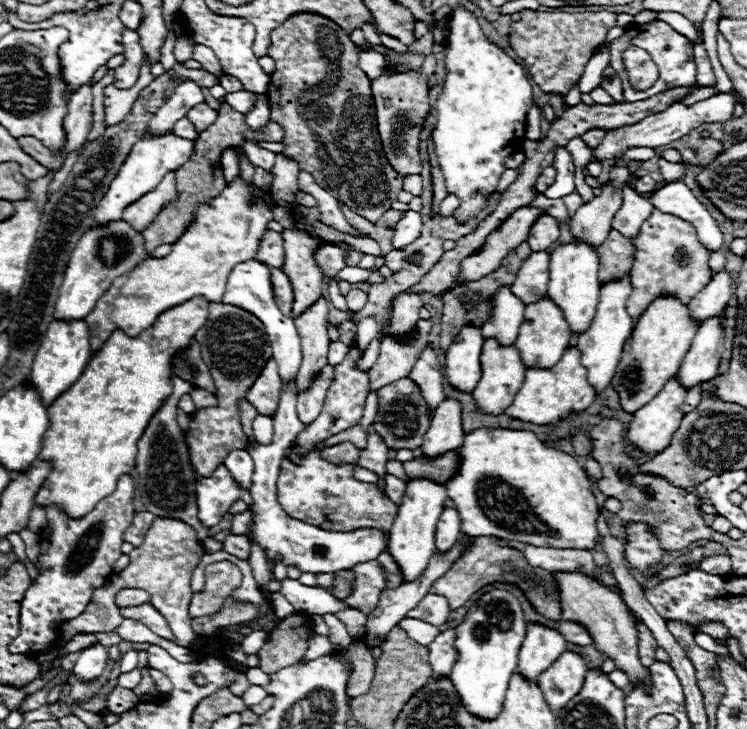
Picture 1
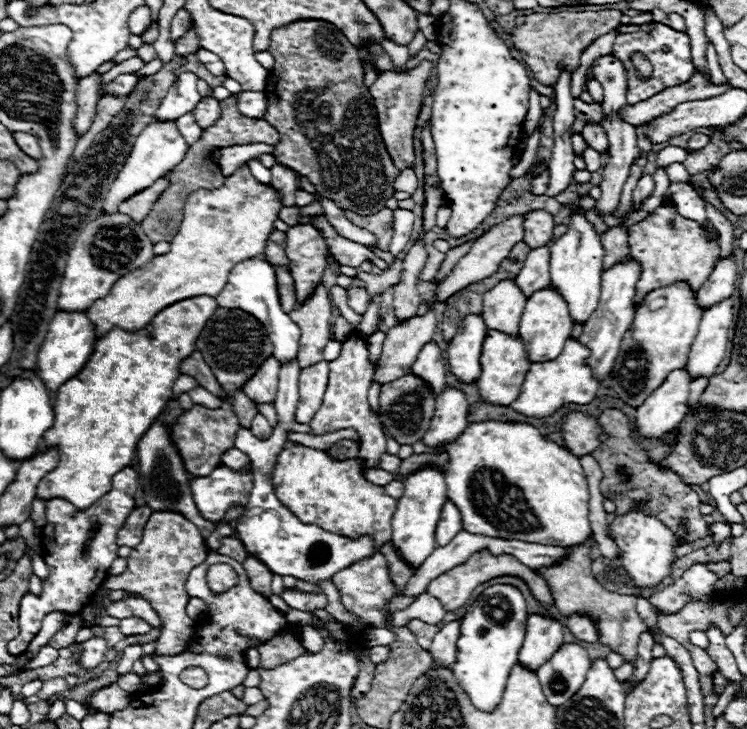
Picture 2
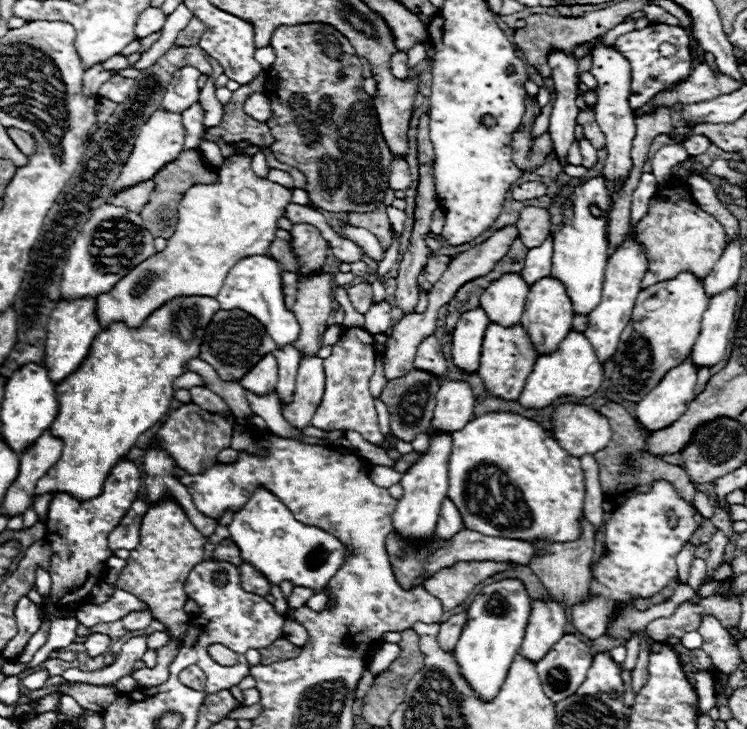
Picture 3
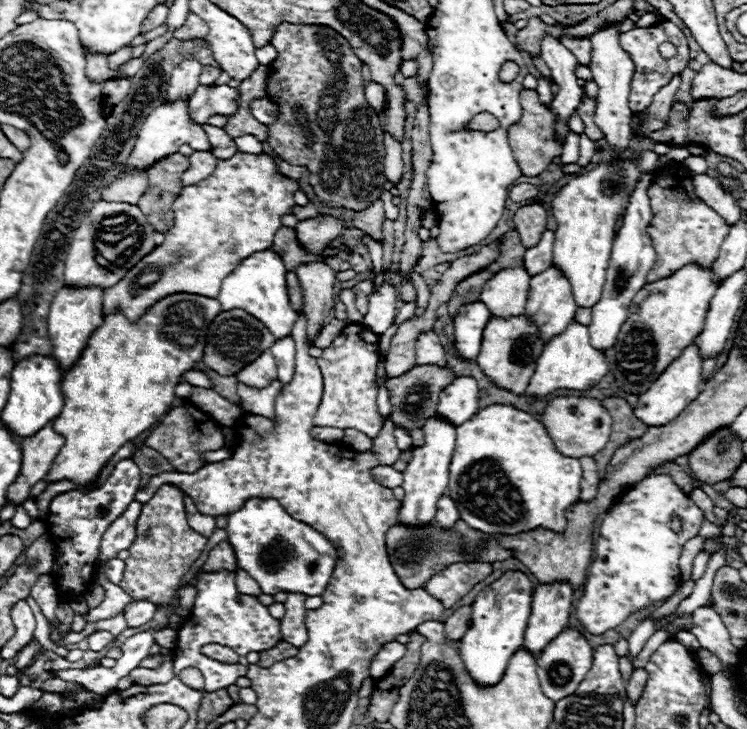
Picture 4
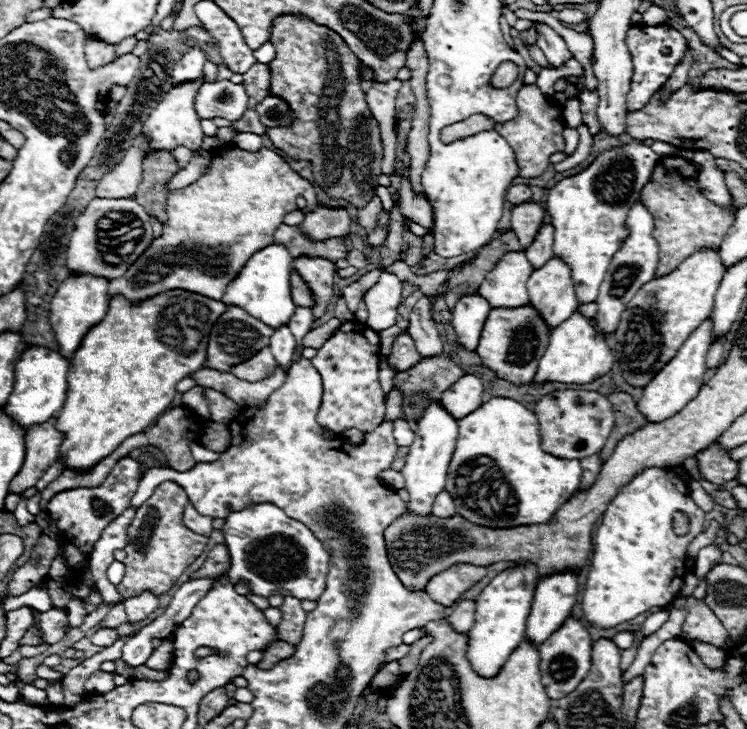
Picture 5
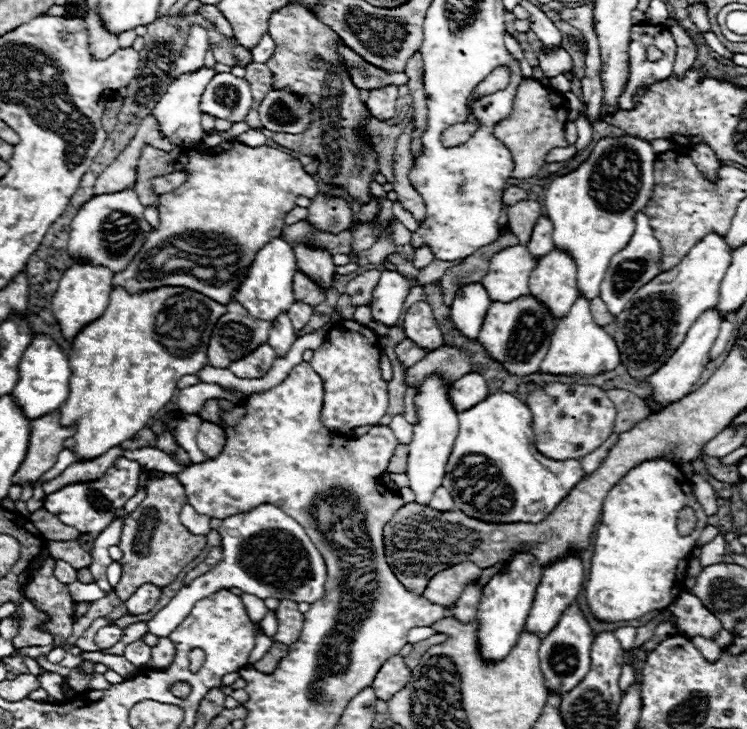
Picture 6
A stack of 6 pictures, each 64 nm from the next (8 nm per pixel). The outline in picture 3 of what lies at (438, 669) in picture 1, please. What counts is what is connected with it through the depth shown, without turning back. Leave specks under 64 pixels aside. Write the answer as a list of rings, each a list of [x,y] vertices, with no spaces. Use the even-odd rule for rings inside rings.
[[[460,612],[460,614],[454,614],[450,620],[446,620],[440,628],[440,634],[438,634],[438,642],[444,650],[454,650],[460,634],[462,634],[462,628],[468,620],[468,614],[466,612]]]

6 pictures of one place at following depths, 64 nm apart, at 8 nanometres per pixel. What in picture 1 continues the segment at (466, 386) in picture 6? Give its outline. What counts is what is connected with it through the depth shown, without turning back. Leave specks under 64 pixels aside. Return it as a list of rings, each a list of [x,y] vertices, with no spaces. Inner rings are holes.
[[[444,398],[432,418],[432,426],[424,436],[424,456],[440,456],[458,448],[464,440],[462,428],[462,406],[454,398]]]

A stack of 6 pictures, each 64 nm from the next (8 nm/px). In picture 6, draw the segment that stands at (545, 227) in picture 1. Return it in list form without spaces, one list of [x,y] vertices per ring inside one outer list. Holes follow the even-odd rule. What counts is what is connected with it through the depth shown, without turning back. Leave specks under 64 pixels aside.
[[[520,200],[514,206],[508,206],[508,230],[516,234],[520,244],[530,242],[532,224],[542,214],[542,208],[534,200]]]

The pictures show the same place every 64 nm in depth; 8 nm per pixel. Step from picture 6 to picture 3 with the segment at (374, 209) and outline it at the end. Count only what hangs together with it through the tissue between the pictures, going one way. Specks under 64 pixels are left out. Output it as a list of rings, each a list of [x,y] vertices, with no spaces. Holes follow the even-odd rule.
[[[380,204],[374,212],[366,212],[366,214],[352,212],[352,214],[348,214],[348,222],[350,222],[350,226],[370,230],[378,238],[382,248],[388,248],[388,242],[392,242],[392,238],[390,238],[390,220],[386,216],[386,206],[384,204]]]

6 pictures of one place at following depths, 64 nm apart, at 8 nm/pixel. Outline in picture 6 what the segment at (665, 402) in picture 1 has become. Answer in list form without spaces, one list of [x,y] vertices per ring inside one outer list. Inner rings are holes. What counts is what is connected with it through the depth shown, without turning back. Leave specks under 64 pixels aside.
[[[708,308],[708,310],[692,324],[692,328],[688,330],[688,336],[684,338],[684,342],[680,344],[680,348],[676,348],[676,354],[672,354],[672,358],[670,358],[660,370],[656,370],[656,372],[652,374],[652,378],[648,378],[648,382],[650,382],[650,386],[652,386],[652,396],[656,396],[658,400],[666,402],[664,406],[658,406],[658,410],[666,408],[666,406],[672,404],[672,402],[682,400],[682,398],[690,392],[692,384],[698,380],[700,372],[702,372],[704,366],[708,364],[708,352],[710,352],[710,348],[712,348],[712,344],[714,344],[714,340],[716,340],[716,336],[718,336],[720,324],[722,324],[722,316],[718,314],[718,310],[716,310],[716,308]]]

